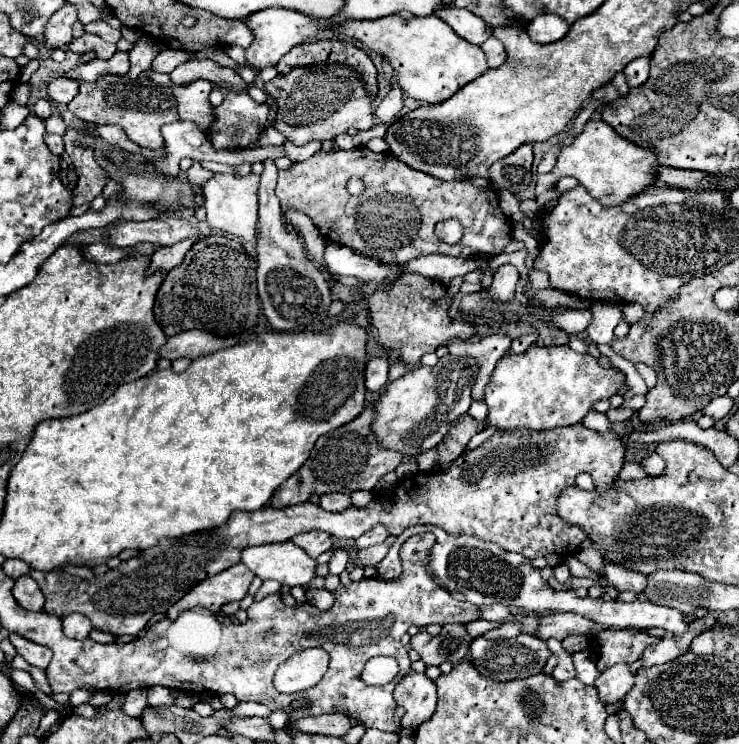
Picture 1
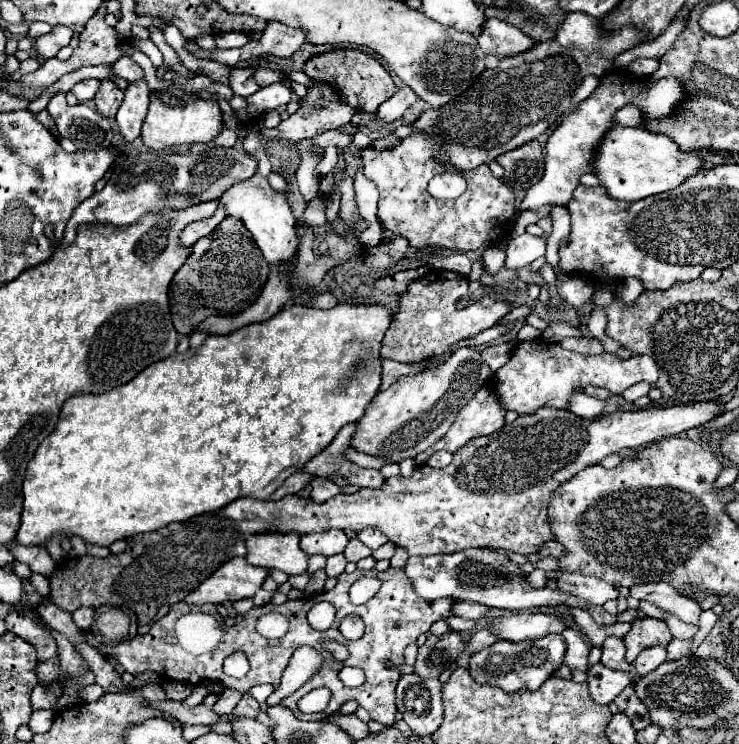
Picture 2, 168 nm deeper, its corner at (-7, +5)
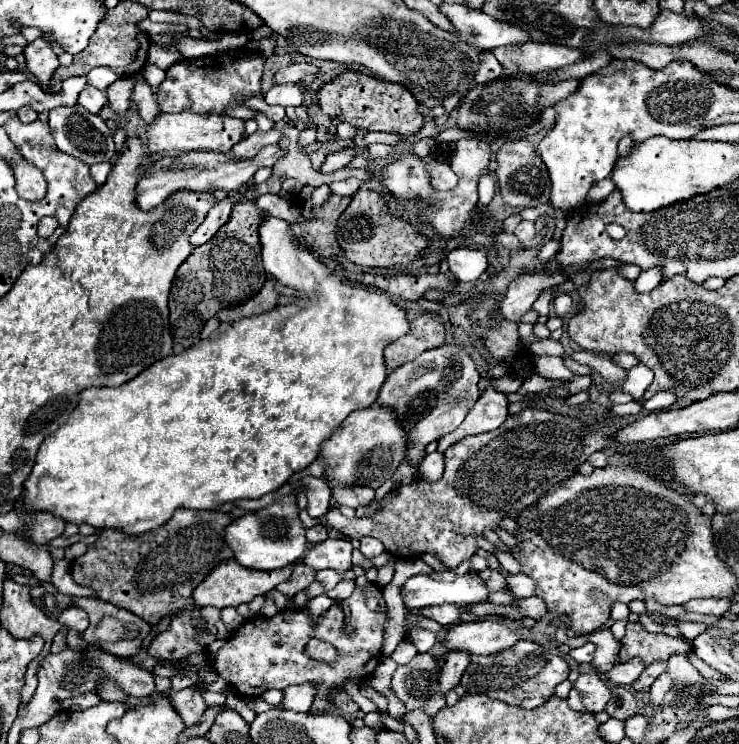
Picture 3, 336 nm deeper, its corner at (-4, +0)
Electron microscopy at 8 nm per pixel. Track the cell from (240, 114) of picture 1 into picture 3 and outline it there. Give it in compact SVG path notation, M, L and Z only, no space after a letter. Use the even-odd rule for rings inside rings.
M274 85L268 93L264 93L268 105L282 105L282 107L298 107L302 105L302 89L298 85Z

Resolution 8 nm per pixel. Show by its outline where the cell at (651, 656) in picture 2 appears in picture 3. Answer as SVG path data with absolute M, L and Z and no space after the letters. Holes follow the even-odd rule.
M634 657L628 663L618 663L616 669L608 671L608 679L614 685L632 685L634 681L638 681L644 669L646 669L646 663L640 657Z

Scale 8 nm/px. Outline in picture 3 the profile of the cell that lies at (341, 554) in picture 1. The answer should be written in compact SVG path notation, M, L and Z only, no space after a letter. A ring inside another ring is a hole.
M322 569L322 571L316 571L316 581L320 581L324 585L326 591L334 589L342 579L348 579L348 577L354 577L350 571L348 573L338 573L334 569Z

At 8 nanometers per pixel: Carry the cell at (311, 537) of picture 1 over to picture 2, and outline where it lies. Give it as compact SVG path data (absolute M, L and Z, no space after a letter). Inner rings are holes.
M327 530L319 534L303 534L301 536L301 550L311 554L321 554L325 558L341 554L345 546L349 544L349 538L343 530Z

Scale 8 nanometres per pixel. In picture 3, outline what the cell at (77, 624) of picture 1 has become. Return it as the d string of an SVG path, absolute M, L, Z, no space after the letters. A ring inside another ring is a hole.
M68 607L64 609L58 617L56 617L62 625L66 627L72 627L80 633L84 633L88 629L88 615L82 611L82 609L76 609L76 607Z

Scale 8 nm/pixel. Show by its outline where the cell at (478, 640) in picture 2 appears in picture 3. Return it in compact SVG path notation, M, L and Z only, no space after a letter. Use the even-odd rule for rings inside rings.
M448 651L446 655L440 657L440 667L442 667L442 677L440 677L440 693L444 695L446 691L454 689L460 683L460 677L464 669L470 665L470 655L468 651Z

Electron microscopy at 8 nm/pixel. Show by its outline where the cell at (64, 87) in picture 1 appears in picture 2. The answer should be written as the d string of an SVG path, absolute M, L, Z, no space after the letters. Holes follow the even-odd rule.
M83 80L83 82L75 84L71 92L79 98L79 102L87 102L87 100L95 98L97 88L99 88L99 80Z

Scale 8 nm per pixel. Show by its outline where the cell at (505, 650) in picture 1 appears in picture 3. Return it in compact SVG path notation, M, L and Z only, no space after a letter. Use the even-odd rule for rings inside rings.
M518 641L512 649L492 655L472 655L468 669L462 675L462 685L468 693L484 693L490 699L500 699L508 705L536 709L546 697L554 695L554 687L568 677L568 663L564 657L554 655L534 641Z

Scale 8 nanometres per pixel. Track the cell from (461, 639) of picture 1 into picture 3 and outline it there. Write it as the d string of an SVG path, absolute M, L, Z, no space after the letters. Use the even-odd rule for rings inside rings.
M418 653L410 663L396 669L392 677L392 689L406 709L428 709L432 717L446 705L438 691L440 665L432 653Z

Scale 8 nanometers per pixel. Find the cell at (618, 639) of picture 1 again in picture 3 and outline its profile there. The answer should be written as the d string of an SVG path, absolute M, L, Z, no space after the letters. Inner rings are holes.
M628 623L626 635L622 637L620 661L630 661L632 657L642 657L644 661L656 663L666 661L672 653L688 651L688 643L684 639L674 639L664 633L650 633L640 623Z

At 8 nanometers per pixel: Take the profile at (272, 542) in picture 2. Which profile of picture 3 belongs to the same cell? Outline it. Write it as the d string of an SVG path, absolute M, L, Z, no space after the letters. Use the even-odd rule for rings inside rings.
M286 495L280 501L276 501L270 507L264 507L256 513L248 513L240 519L236 519L226 537L228 545L234 551L234 559L248 567L248 569L260 569L260 571L272 571L272 569L282 569L288 565L294 565L306 549L306 529L298 517L298 507L296 507L296 495Z

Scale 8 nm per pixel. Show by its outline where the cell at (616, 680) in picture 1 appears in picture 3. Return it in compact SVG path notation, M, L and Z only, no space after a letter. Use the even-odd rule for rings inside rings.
M596 671L580 675L578 681L574 683L574 689L580 691L584 707L588 711L592 711L592 713L604 711L606 705L608 705L608 701L612 699L612 691L610 691L608 683Z

